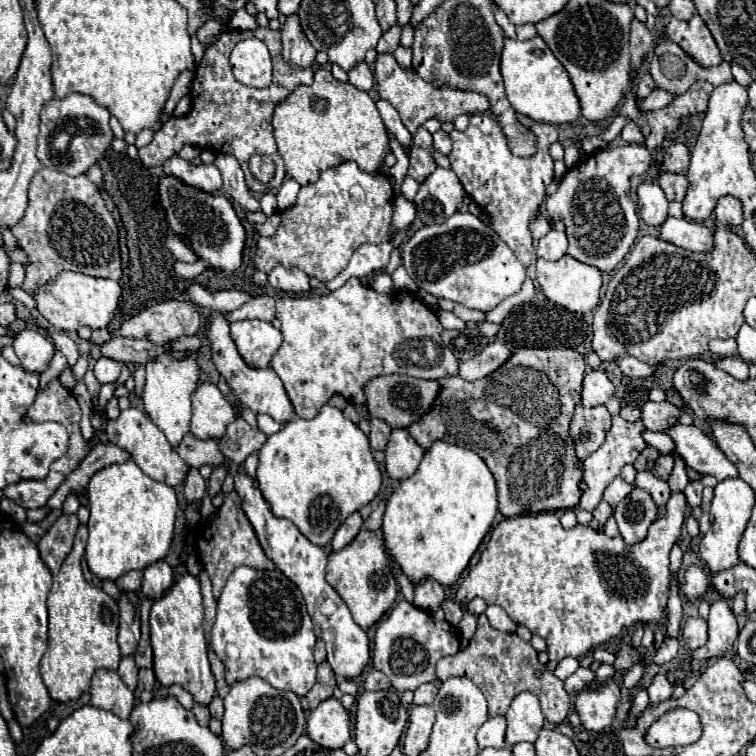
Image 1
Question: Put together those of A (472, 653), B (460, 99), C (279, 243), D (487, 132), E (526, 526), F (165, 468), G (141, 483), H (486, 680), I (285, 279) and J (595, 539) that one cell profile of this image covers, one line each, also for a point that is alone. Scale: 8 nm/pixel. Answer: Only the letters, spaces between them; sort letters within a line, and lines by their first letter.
A H
B
C
D
E J
F
G
I

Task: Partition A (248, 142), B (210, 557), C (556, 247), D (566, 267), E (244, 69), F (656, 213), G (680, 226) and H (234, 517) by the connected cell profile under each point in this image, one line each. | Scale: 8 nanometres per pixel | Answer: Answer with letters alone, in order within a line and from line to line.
A
B H
C
D
E
F
G

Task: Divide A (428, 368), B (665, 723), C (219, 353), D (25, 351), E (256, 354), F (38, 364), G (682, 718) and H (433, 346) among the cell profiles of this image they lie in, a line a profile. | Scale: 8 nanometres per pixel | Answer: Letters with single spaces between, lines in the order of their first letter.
A H
B G
C
D F
E

